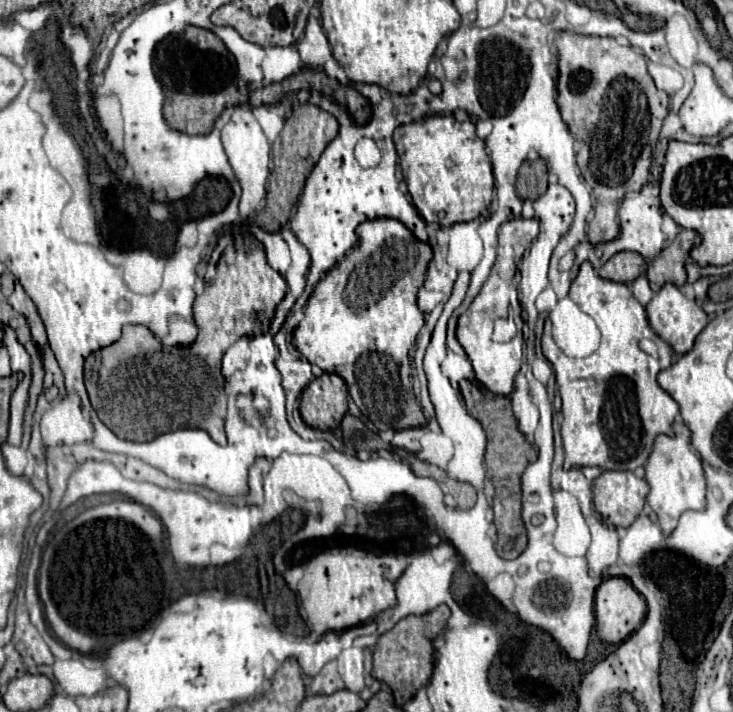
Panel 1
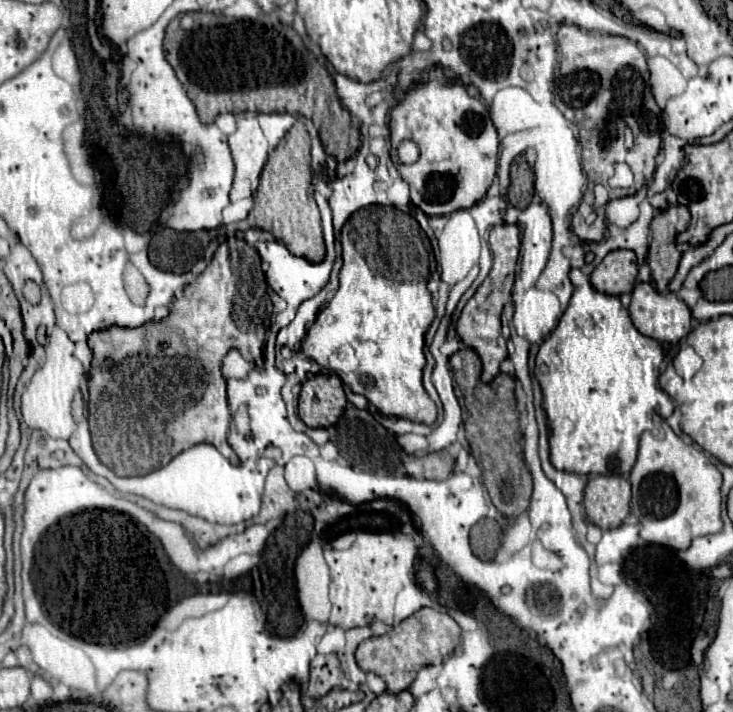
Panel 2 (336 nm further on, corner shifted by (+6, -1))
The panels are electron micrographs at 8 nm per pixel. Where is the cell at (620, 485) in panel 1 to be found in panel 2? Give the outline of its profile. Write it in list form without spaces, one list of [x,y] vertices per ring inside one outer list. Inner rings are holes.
[[[594,475],[584,491],[588,519],[600,529],[618,527],[630,511],[630,483],[618,475]]]

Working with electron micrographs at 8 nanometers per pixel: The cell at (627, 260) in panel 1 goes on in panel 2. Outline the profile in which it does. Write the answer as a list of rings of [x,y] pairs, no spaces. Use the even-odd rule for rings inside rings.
[[[610,251],[602,263],[592,271],[590,281],[594,289],[600,293],[610,293],[620,297],[622,293],[630,293],[636,285],[638,265],[636,255],[632,251]]]

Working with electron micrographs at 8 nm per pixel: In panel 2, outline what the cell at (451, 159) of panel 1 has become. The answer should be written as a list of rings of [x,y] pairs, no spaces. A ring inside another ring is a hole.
[[[432,67],[428,79],[408,91],[390,111],[390,143],[392,163],[410,185],[414,205],[426,215],[448,215],[458,209],[470,209],[486,195],[494,181],[498,167],[498,133],[490,119],[490,109],[442,67]],[[404,139],[420,147],[420,159],[412,165],[404,165],[398,159],[396,149]]]

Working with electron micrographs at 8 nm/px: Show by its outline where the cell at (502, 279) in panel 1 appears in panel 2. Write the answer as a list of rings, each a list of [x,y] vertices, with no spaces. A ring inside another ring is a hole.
[[[517,224],[496,225],[490,231],[490,251],[492,251],[493,265],[486,277],[486,281],[478,287],[474,297],[466,303],[462,309],[462,315],[458,319],[456,331],[462,339],[464,345],[472,347],[480,359],[482,359],[482,381],[488,383],[500,373],[500,363],[506,359],[506,339],[502,337],[501,313],[506,299],[510,299],[510,291],[514,285],[514,273],[516,273],[516,263],[520,255],[521,230]]]

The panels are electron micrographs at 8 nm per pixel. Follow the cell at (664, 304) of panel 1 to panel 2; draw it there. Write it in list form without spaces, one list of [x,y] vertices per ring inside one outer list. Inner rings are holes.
[[[650,282],[636,283],[636,291],[632,291],[630,317],[642,335],[666,343],[680,343],[692,329],[692,315],[686,303],[680,301],[672,291],[658,293]]]

